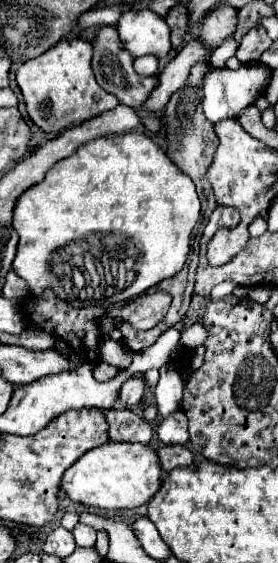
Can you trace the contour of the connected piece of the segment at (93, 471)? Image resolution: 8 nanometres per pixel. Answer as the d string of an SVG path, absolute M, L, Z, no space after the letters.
M109 441L99 449L83 455L75 465L71 465L61 481L59 489L67 493L67 497L75 503L83 503L87 507L97 509L135 509L157 493L161 487L161 465L155 457L155 451L143 443L115 443Z

